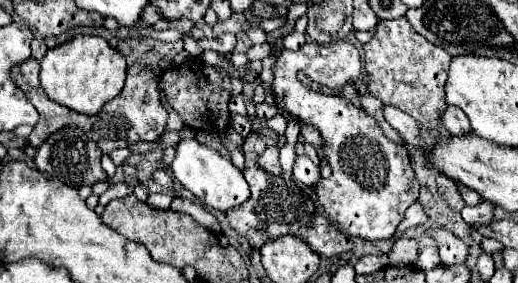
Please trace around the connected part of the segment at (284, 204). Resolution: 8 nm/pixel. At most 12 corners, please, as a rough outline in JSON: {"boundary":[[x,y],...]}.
{"boundary":[[245,157],[251,197],[225,215],[259,249],[295,235],[335,257],[353,243],[291,179]]}

